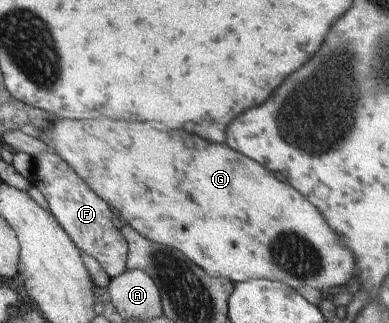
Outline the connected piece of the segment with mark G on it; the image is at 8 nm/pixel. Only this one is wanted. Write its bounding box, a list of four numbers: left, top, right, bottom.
[39,117,357,290]

